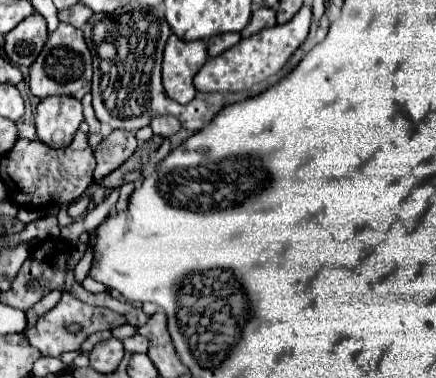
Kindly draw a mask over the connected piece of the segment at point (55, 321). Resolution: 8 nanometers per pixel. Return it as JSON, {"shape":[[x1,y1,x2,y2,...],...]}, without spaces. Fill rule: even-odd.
{"shape":[[63,291,61,295,61,301,51,309,47,311,43,317,37,319,37,323,29,329,25,329,25,337,27,341,37,347,41,351,41,355,47,355,47,357,59,357,61,353,67,353,67,351,75,351,81,347,81,343,95,331,103,331,103,329,115,329,115,327,121,327,125,325,127,319,111,309,105,309,105,307,93,307,93,305,87,305,83,301,79,301,77,297,73,297,69,291],[71,323,77,323,81,325,81,333,69,333,67,327]]}

